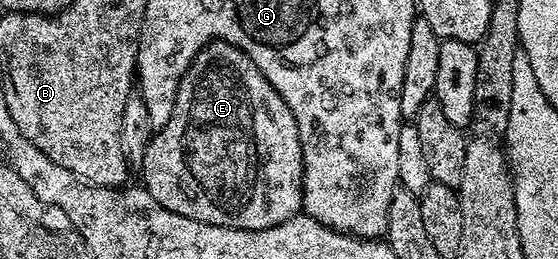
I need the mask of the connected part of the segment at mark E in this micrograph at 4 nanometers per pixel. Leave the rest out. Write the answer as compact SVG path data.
M211 42L194 57L193 64L181 78L171 117L167 121L167 125L160 127L150 139L147 149L143 153L143 161L139 164L139 171L141 171L142 179L140 182L145 190L151 193L151 197L155 197L155 201L159 201L159 205L163 205L163 209L171 209L171 213L179 213L179 217L191 217L191 221L203 221L207 225L223 225L235 229L271 229L271 225L279 225L283 221L292 219L302 210L301 178L305 172L305 166L295 117L291 113L291 109L287 109L283 97L279 97L279 93L275 93L275 89L267 81L267 77L263 77L263 73L259 73L259 69L251 61L251 57L230 43Z

